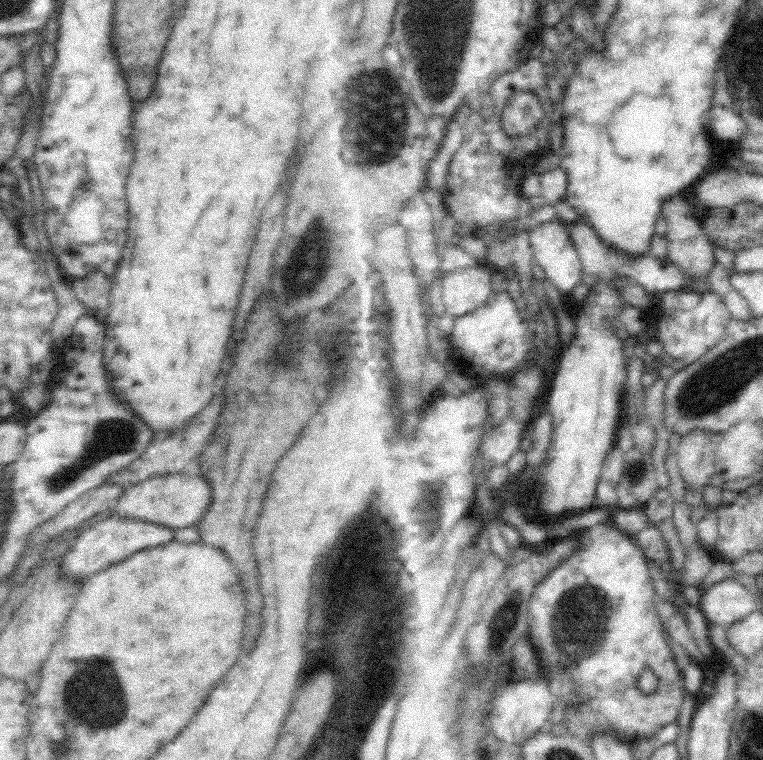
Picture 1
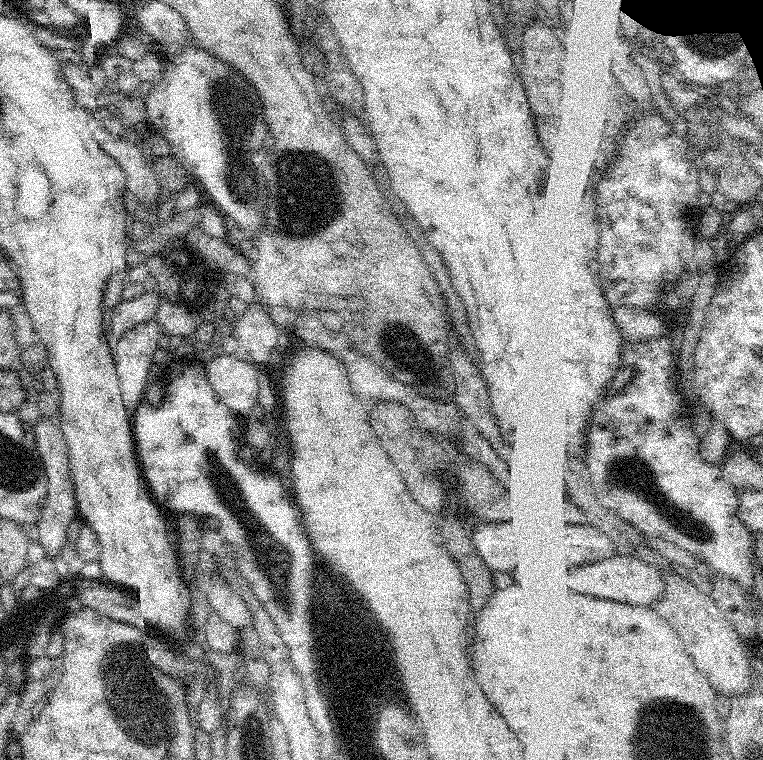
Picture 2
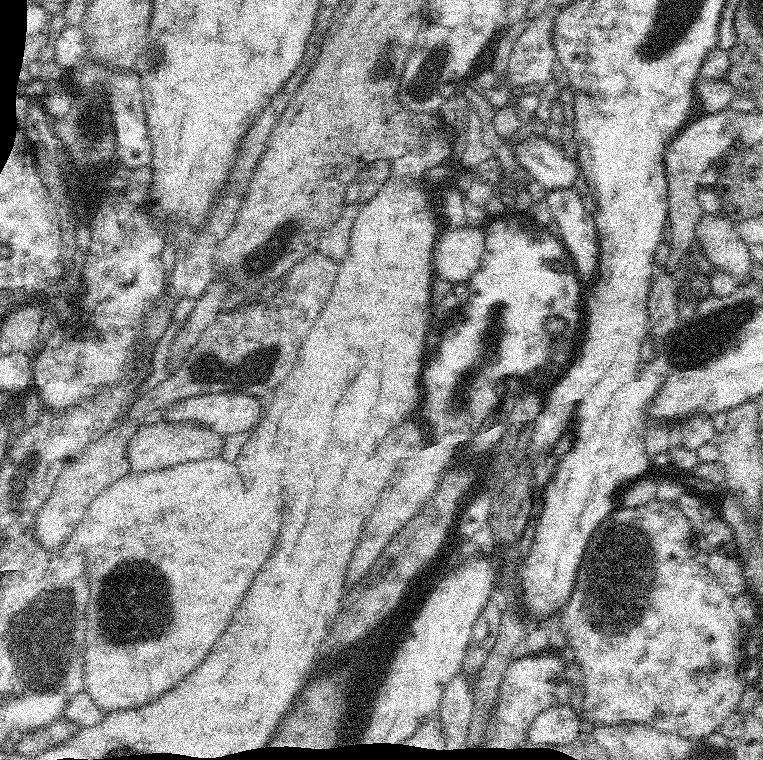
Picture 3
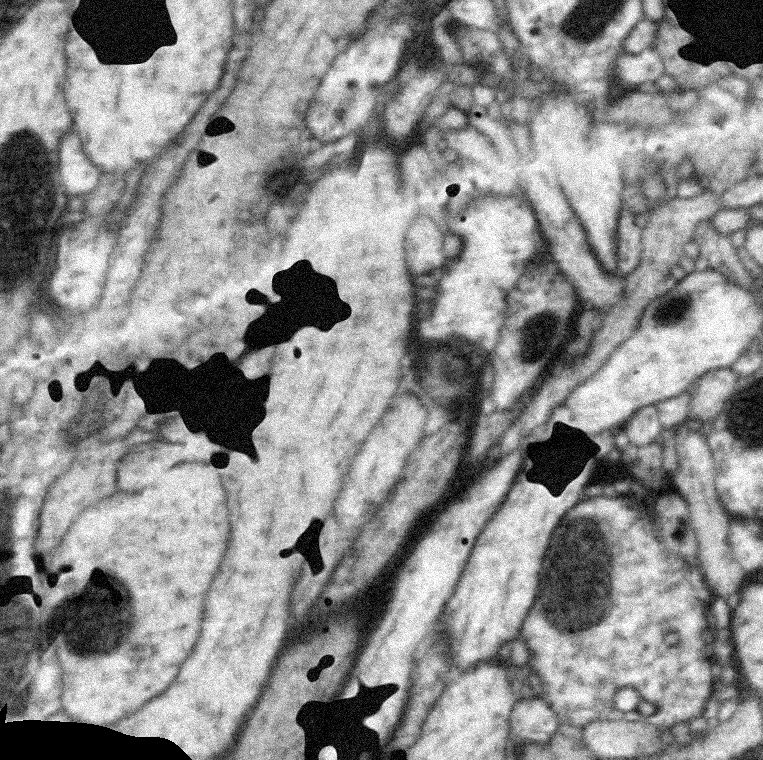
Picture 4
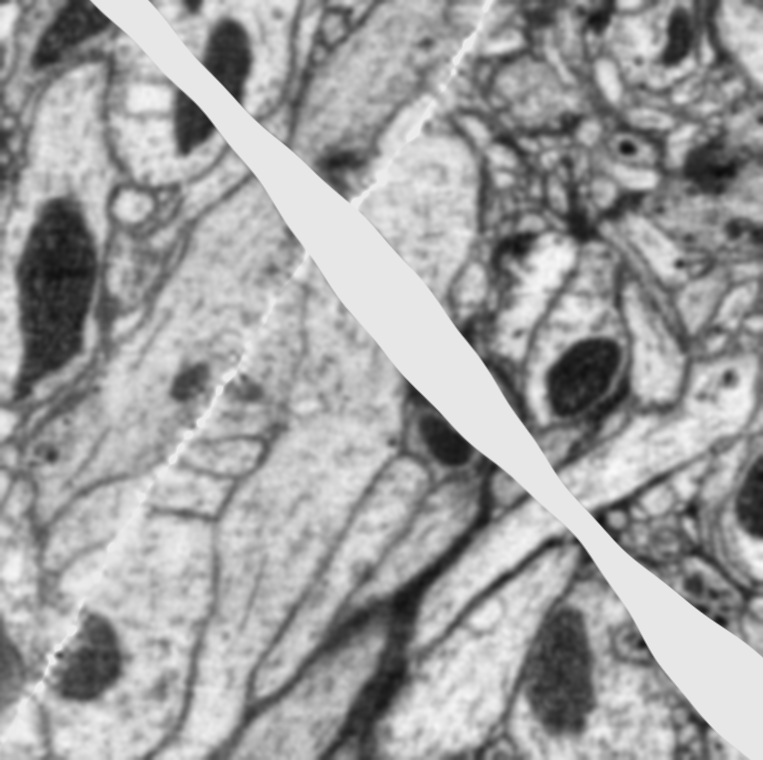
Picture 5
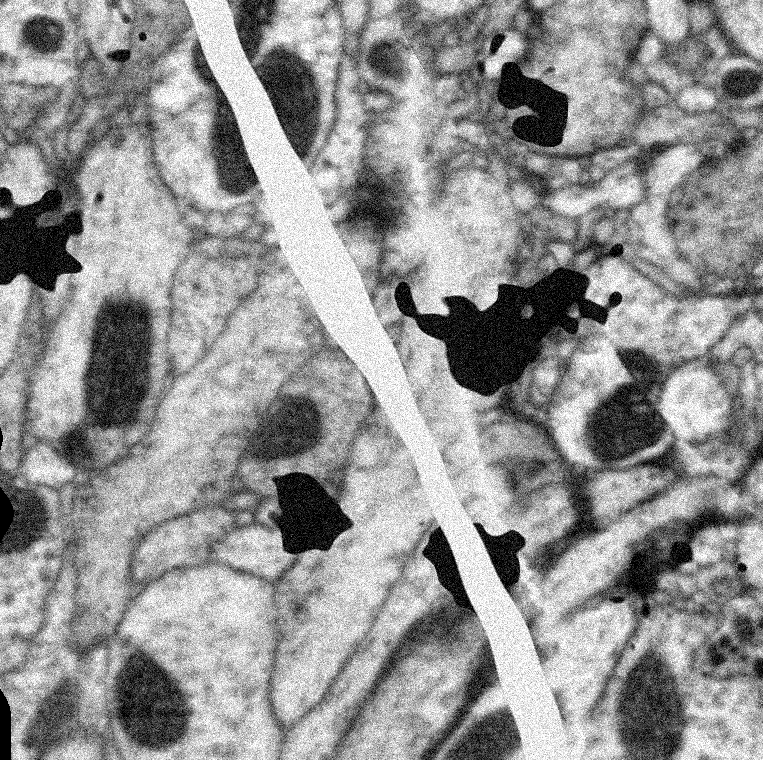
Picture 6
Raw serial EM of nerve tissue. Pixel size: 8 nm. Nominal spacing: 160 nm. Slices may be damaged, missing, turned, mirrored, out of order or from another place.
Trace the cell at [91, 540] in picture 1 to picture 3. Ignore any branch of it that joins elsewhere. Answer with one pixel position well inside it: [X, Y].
[162, 444]

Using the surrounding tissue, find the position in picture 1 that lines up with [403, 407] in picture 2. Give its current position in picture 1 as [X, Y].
[296, 347]

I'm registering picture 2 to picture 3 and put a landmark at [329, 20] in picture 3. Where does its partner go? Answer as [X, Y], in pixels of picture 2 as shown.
[365, 149]

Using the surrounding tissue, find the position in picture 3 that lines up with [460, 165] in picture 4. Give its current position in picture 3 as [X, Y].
[514, 169]

